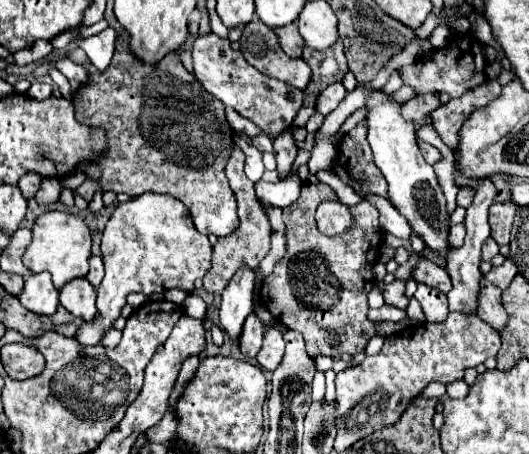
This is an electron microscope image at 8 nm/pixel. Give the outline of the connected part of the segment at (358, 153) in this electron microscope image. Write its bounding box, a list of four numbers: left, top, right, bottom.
[332,122,388,198]

